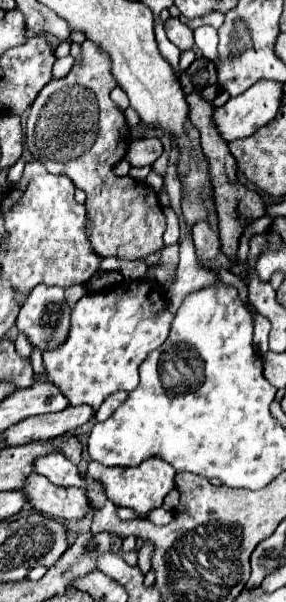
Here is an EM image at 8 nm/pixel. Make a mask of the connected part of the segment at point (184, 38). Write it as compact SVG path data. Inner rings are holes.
M168 18L164 22L164 30L166 30L166 36L168 40L178 48L178 50L190 50L194 46L194 36L192 36L192 30L180 22L178 18Z

